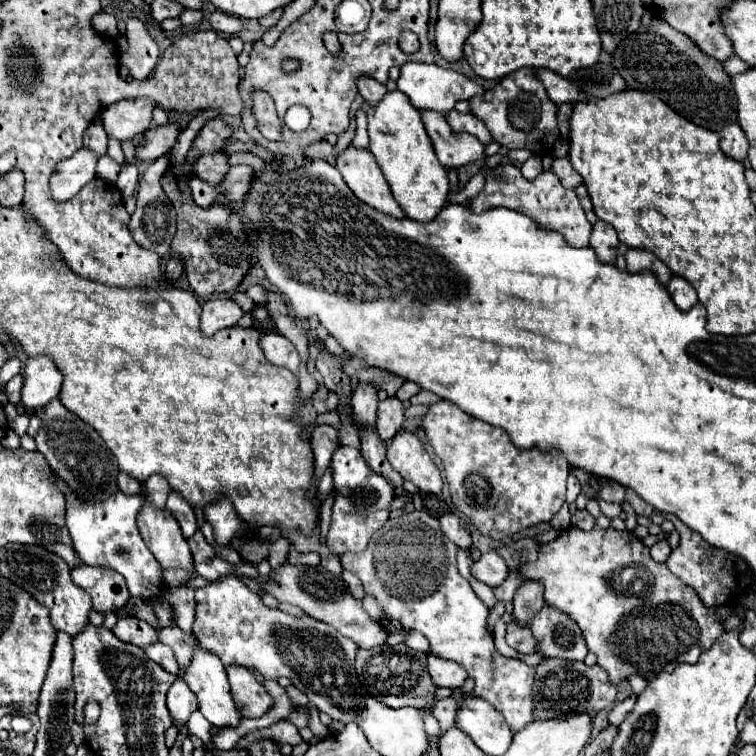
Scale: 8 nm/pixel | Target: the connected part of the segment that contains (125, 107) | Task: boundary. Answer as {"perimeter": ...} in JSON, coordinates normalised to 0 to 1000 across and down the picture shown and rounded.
{"perimeter":[[[197,128],[160,131],[134,149],[134,160],[144,181],[155,187],[168,187],[176,184],[181,176],[192,176],[200,168],[200,149],[205,142],[208,136]]]}

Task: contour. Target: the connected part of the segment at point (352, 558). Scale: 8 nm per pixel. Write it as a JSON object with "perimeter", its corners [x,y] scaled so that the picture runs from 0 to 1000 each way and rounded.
{"perimeter":[[[546,676],[536,679],[528,687],[515,687],[509,697],[504,697],[493,713],[488,716],[488,724],[480,731],[454,731],[451,747],[454,753],[470,758],[483,776],[485,787],[493,787],[504,800],[512,816],[522,816],[533,824],[536,832],[549,832],[570,851],[573,866],[583,872],[594,872],[615,882],[620,896],[628,898],[628,919],[647,927],[673,956],[676,967],[684,970],[689,962],[694,962],[705,951],[705,901],[708,901],[708,885],[692,877],[689,872],[665,869],[657,864],[652,853],[652,837],[647,835],[647,803],[628,787],[623,779],[623,771],[610,763],[604,755],[604,721],[594,716],[575,684],[570,684],[562,676]]]}

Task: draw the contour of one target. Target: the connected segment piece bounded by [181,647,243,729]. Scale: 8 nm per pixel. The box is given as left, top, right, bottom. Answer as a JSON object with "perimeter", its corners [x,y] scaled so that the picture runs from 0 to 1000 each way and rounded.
{"perimeter":[[[261,856],[253,880],[239,890],[239,896],[247,901],[250,911],[261,919],[263,940],[269,943],[269,948],[271,948],[279,959],[284,959],[284,962],[298,962],[298,964],[311,964],[311,962],[316,959],[316,954],[321,951],[321,946],[319,946],[319,940],[311,935],[311,930],[308,930],[306,909],[303,909],[303,901],[300,901],[298,882],[292,882],[292,874],[284,872],[282,864],[271,861],[269,856]]]}

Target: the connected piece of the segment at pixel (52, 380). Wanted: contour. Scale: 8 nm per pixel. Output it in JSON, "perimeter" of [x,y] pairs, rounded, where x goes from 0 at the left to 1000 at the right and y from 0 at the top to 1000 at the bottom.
{"perimeter":[[[46,470],[36,475],[33,483],[33,509],[30,509],[30,536],[36,541],[52,544],[70,525],[78,522],[83,507],[81,491],[73,485],[65,470]]]}

